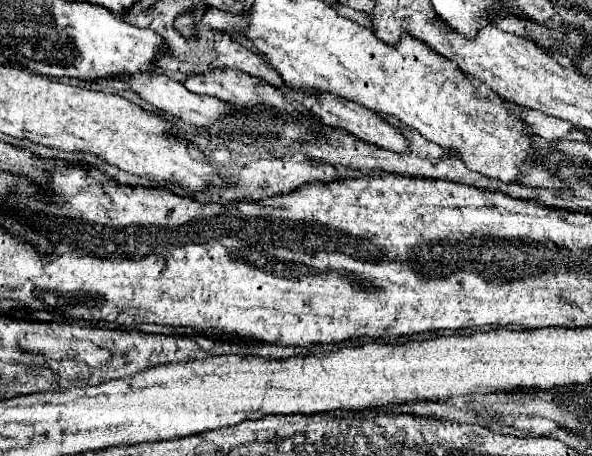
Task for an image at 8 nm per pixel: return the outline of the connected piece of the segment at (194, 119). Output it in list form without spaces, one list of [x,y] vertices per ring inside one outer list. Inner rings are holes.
[[[136,72],[134,76],[124,76],[124,74],[116,74],[114,76],[120,82],[128,82],[128,86],[148,104],[152,104],[156,110],[168,112],[176,118],[180,118],[182,122],[194,124],[194,126],[210,126],[214,124],[222,114],[232,114],[234,110],[230,106],[226,106],[224,102],[220,102],[218,98],[212,96],[202,96],[202,94],[194,94],[190,90],[184,88],[184,84],[180,84],[178,80],[160,74],[160,72]]]

